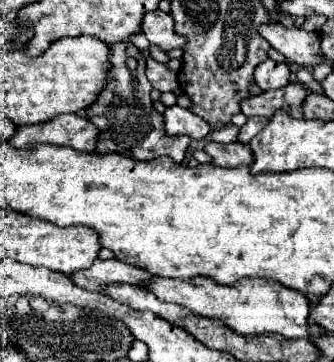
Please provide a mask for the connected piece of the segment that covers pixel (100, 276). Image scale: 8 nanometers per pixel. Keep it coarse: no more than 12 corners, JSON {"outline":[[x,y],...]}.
{"outline":[[97,259],[75,285],[103,291],[113,283],[137,285],[153,275],[117,259]]}

